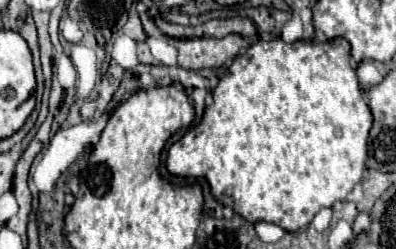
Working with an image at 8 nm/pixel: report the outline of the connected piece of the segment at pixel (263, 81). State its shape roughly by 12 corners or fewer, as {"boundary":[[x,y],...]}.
{"boundary":[[258,40],[168,150],[286,232],[350,194],[348,40]]}

